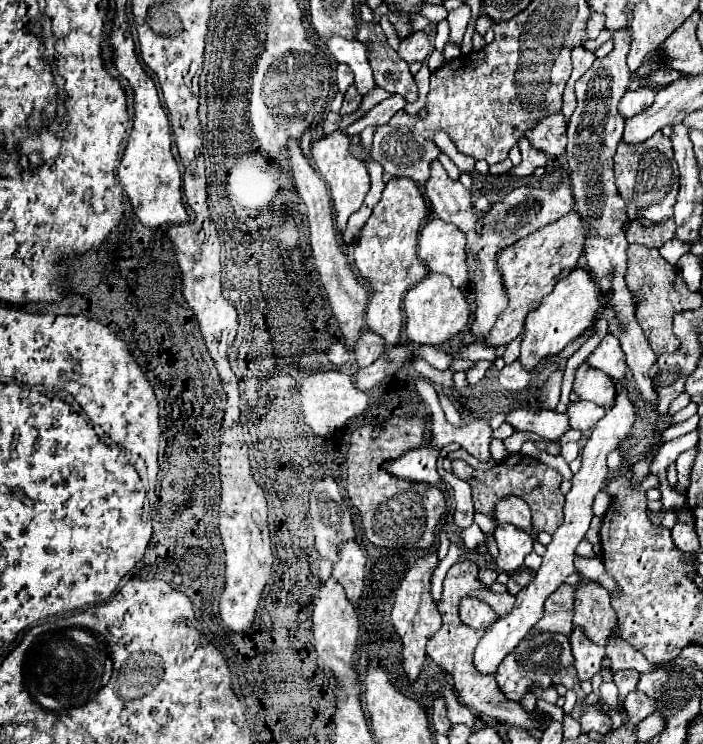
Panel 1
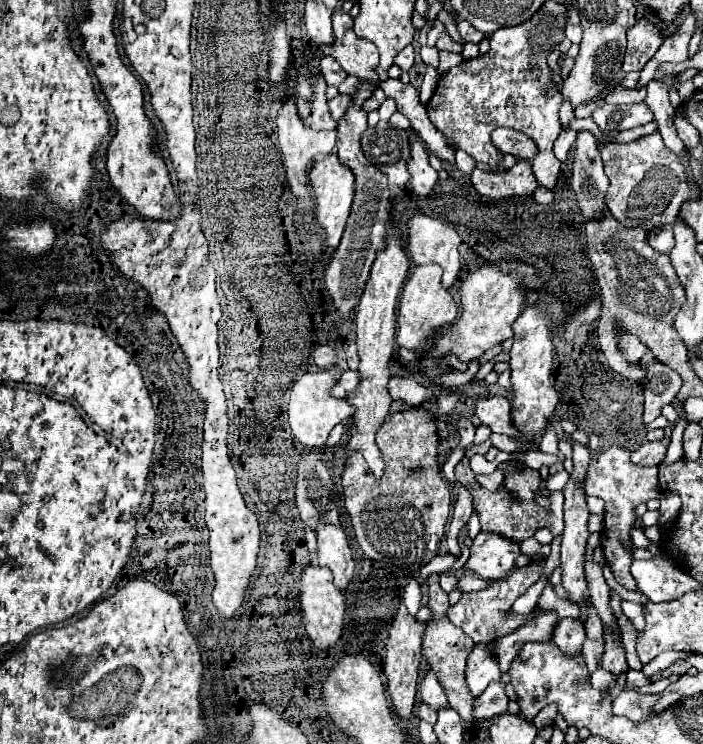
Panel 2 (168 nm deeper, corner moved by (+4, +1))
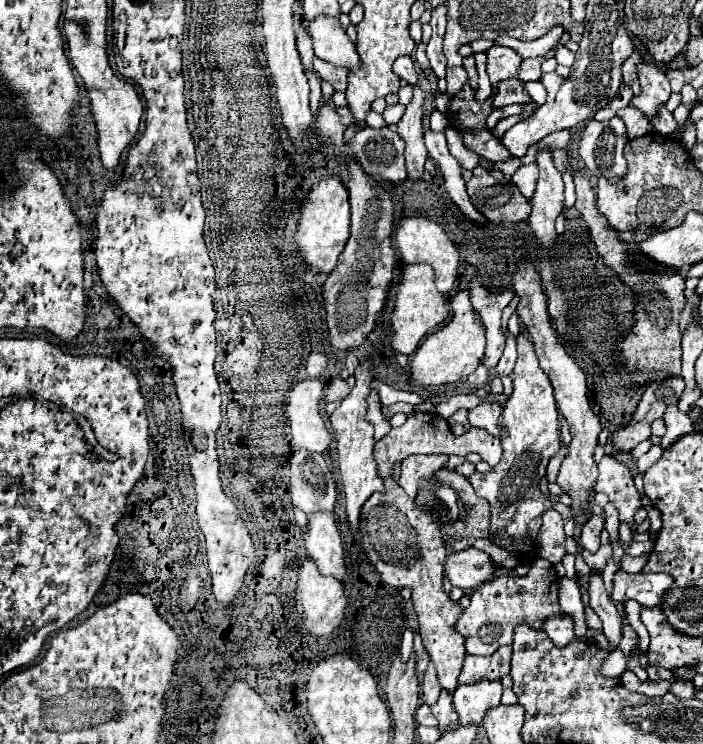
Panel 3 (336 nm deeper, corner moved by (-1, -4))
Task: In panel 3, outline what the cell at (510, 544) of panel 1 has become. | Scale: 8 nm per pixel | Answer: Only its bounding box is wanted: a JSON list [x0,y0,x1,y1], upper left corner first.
[445,549,497,591]

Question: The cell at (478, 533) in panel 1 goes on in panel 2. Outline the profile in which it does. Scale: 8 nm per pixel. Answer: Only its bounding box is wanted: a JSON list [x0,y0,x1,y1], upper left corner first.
[413,554,456,582]

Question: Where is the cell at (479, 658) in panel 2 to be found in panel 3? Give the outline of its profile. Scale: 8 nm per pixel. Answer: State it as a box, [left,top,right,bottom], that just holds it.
[453,679,501,723]

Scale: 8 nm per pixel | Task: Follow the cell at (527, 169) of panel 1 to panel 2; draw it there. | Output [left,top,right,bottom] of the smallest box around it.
[470,160,536,202]

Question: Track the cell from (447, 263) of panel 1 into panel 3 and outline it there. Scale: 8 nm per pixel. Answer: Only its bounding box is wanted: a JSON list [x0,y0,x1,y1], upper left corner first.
[395,217,459,293]

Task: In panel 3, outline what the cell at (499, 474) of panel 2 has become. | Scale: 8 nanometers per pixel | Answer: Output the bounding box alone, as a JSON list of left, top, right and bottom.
[469,335,561,557]

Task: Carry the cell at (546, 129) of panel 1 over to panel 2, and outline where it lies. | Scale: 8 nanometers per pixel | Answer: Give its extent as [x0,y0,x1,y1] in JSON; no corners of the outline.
[492,128,536,160]

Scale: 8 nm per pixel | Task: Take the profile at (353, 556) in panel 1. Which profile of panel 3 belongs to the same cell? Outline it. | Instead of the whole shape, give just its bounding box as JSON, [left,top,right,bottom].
[305,513,345,581]

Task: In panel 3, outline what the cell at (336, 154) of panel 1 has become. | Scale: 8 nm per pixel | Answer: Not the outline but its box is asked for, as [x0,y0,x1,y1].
[297,177,351,273]

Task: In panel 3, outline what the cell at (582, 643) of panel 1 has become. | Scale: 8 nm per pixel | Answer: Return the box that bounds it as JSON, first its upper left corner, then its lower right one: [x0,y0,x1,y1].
[543,617,573,647]

